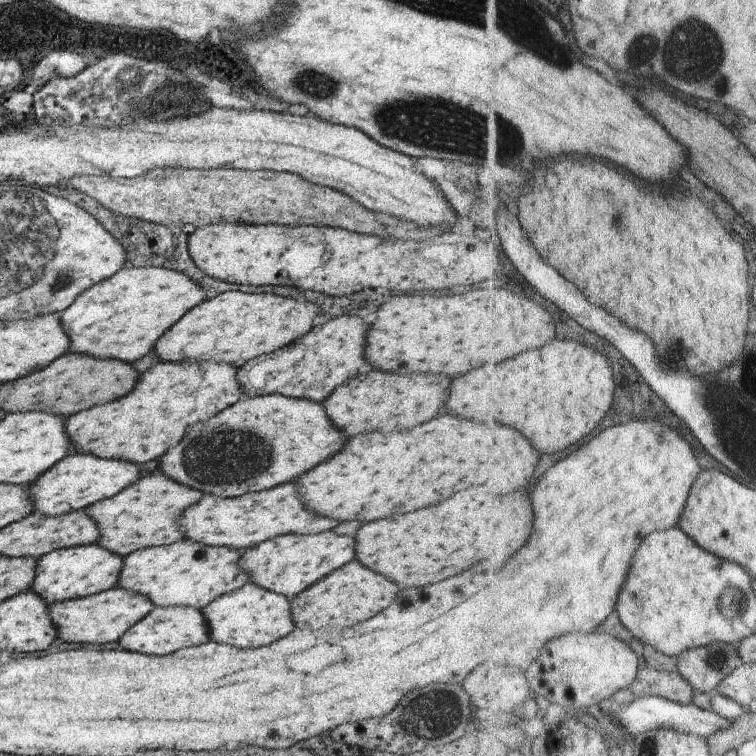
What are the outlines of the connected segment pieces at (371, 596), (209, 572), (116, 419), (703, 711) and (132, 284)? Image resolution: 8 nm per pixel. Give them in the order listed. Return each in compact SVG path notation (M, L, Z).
M354 560L354 562L334 570L328 576L320 578L312 584L311 588L306 588L297 594L291 599L290 610L296 620L296 626L310 628L310 622L312 622L312 628L324 628L324 626L348 628L348 626L356 626L358 622L364 622L368 618L380 614L396 598L398 590L400 588L394 582L390 582L388 578L384 578L384 575L376 574Z
M186 538L168 546L146 547L123 558L124 566L116 588L148 596L154 606L202 609L214 598L250 582L250 576L240 568L240 558L239 550L208 546Z
M156 362L139 375L136 388L128 396L65 417L64 430L74 453L132 464L158 460L180 442L190 426L208 420L244 397L236 382L236 370L226 363Z
M662 695L642 697L636 699L633 703L617 706L617 709L618 718L628 726L628 730L635 737L642 734L642 732L654 729L674 729L678 732L711 737L714 734L724 732L724 730L730 730L734 726L734 722L736 722L736 720L730 720L730 718L722 716L720 712L710 710L710 708L702 708L695 702L684 704Z
M128 263L114 276L91 285L60 311L60 324L74 354L132 364L152 351L168 328L205 299L205 288L184 273L164 267L134 267Z

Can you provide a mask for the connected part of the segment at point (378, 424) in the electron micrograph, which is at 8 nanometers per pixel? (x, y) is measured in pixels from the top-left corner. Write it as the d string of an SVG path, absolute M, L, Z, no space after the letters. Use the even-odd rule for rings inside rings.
M372 370L366 376L359 375L338 385L328 398L322 400L332 422L346 432L348 436L380 430L404 430L414 428L422 422L428 422L438 416L442 406L446 404L450 390L450 378L446 376L430 376L430 374L394 374Z

